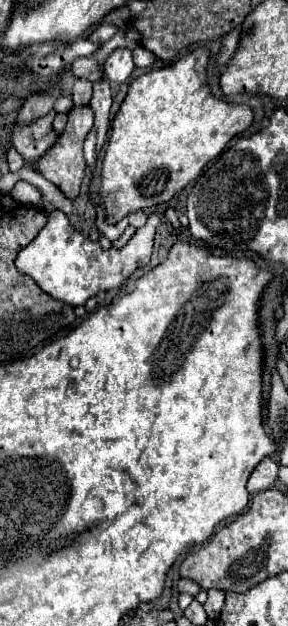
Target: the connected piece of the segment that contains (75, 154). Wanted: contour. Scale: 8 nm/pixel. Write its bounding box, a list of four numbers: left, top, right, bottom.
[37,106,93,200]

